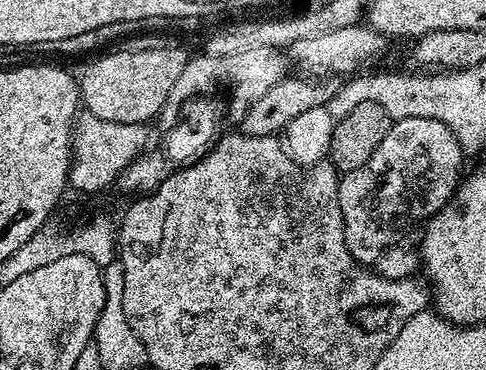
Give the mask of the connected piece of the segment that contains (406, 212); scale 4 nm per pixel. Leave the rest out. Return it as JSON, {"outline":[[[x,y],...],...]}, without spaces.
{"outline":[[[397,118],[391,124],[388,135],[384,135],[380,147],[372,151],[372,159],[368,159],[364,167],[356,167],[356,171],[341,174],[338,183],[340,215],[344,219],[344,243],[355,262],[366,267],[373,266],[388,247],[399,244],[401,237],[398,236],[409,225],[417,221],[425,222],[450,204],[464,177],[462,156],[462,145],[456,135],[452,135],[450,128],[440,123],[440,119]]]}

